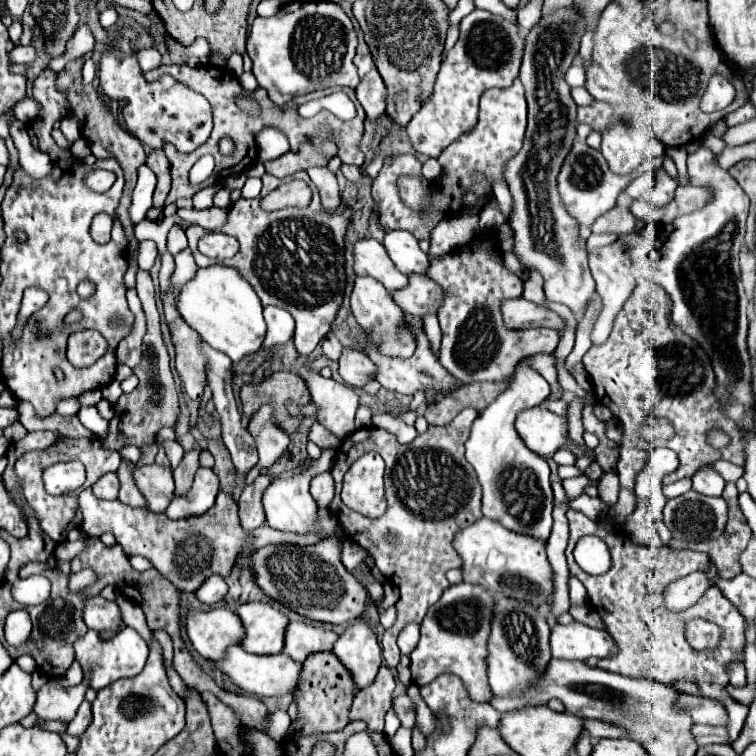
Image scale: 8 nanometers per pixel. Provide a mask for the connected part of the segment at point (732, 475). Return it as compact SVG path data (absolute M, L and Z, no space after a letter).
M724 460L710 463L709 466L714 466L726 482L736 482L744 474L744 468L742 466L734 466L734 464L730 464L730 462Z

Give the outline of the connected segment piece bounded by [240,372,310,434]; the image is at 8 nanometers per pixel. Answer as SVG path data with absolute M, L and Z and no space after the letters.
M274 372L260 386L244 384L240 388L240 400L246 416L252 416L262 404L272 404L276 408L276 422L288 434L298 428L302 418L290 418L286 410L286 402L294 402L296 406L310 404L310 394L300 376L292 372Z

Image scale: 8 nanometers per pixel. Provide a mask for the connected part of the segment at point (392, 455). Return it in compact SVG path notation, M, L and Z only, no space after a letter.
M464 408L450 424L428 426L424 434L406 446L398 444L390 432L380 432L378 428L360 428L346 436L336 450L332 464L336 492L340 492L342 478L350 464L368 450L378 452L390 466L390 472L386 472L384 478L388 508L380 518L370 520L344 504L336 516L346 534L350 534L354 542L370 552L376 568L400 590L400 600L396 604L398 620L382 638L382 656L390 668L396 668L400 662L400 650L396 644L398 632L408 622L422 622L428 606L438 602L444 590L450 586L444 576L446 570L462 566L460 556L452 548L454 534L482 516L480 484L474 468L464 458L464 442L468 440L470 426L476 416L478 412L474 408Z

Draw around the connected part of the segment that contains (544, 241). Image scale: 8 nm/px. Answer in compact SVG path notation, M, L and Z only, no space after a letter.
M562 8L556 14L542 18L526 38L526 50L520 66L520 78L526 88L526 100L528 100L528 128L524 136L522 150L510 158L504 166L504 178L510 188L510 194L514 198L514 206L508 218L510 228L514 230L514 254L528 270L538 270L544 278L544 292L550 302L560 302L572 310L572 314L580 316L590 300L596 294L596 282L588 268L588 254L586 244L578 238L578 224L570 214L566 212L558 190L556 190L556 176L560 172L560 166L566 158L566 154L572 148L574 136L576 136L576 104L570 96L570 86L564 82L564 72L572 64L574 56L580 48L580 38L584 34L582 16L574 8Z

